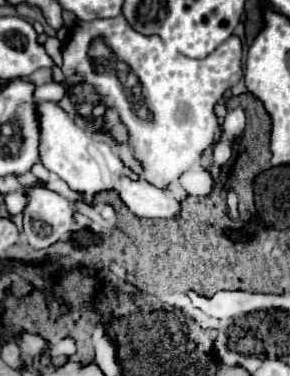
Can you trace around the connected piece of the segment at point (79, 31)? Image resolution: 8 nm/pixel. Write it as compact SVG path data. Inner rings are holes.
M123 16L77 22L73 36L67 40L67 48L63 44L61 70L67 80L69 96L79 84L87 84L95 94L99 94L101 100L95 102L93 116L103 120L107 108L113 108L119 114L121 124L125 124L129 132L133 156L143 166L143 178L167 192L167 186L179 180L179 176L201 158L205 148L213 144L217 130L213 106L225 94L225 90L243 78L243 68L241 42L237 36L225 40L205 60L187 60L183 56L181 60L161 60L161 54L165 54L165 48L155 44L155 36L143 36L135 32L131 26L127 26ZM153 56L159 56L159 60ZM119 60L137 76L141 98L145 100L143 108L139 108L139 100L119 80L115 70L115 62ZM147 112L151 120L147 120Z

